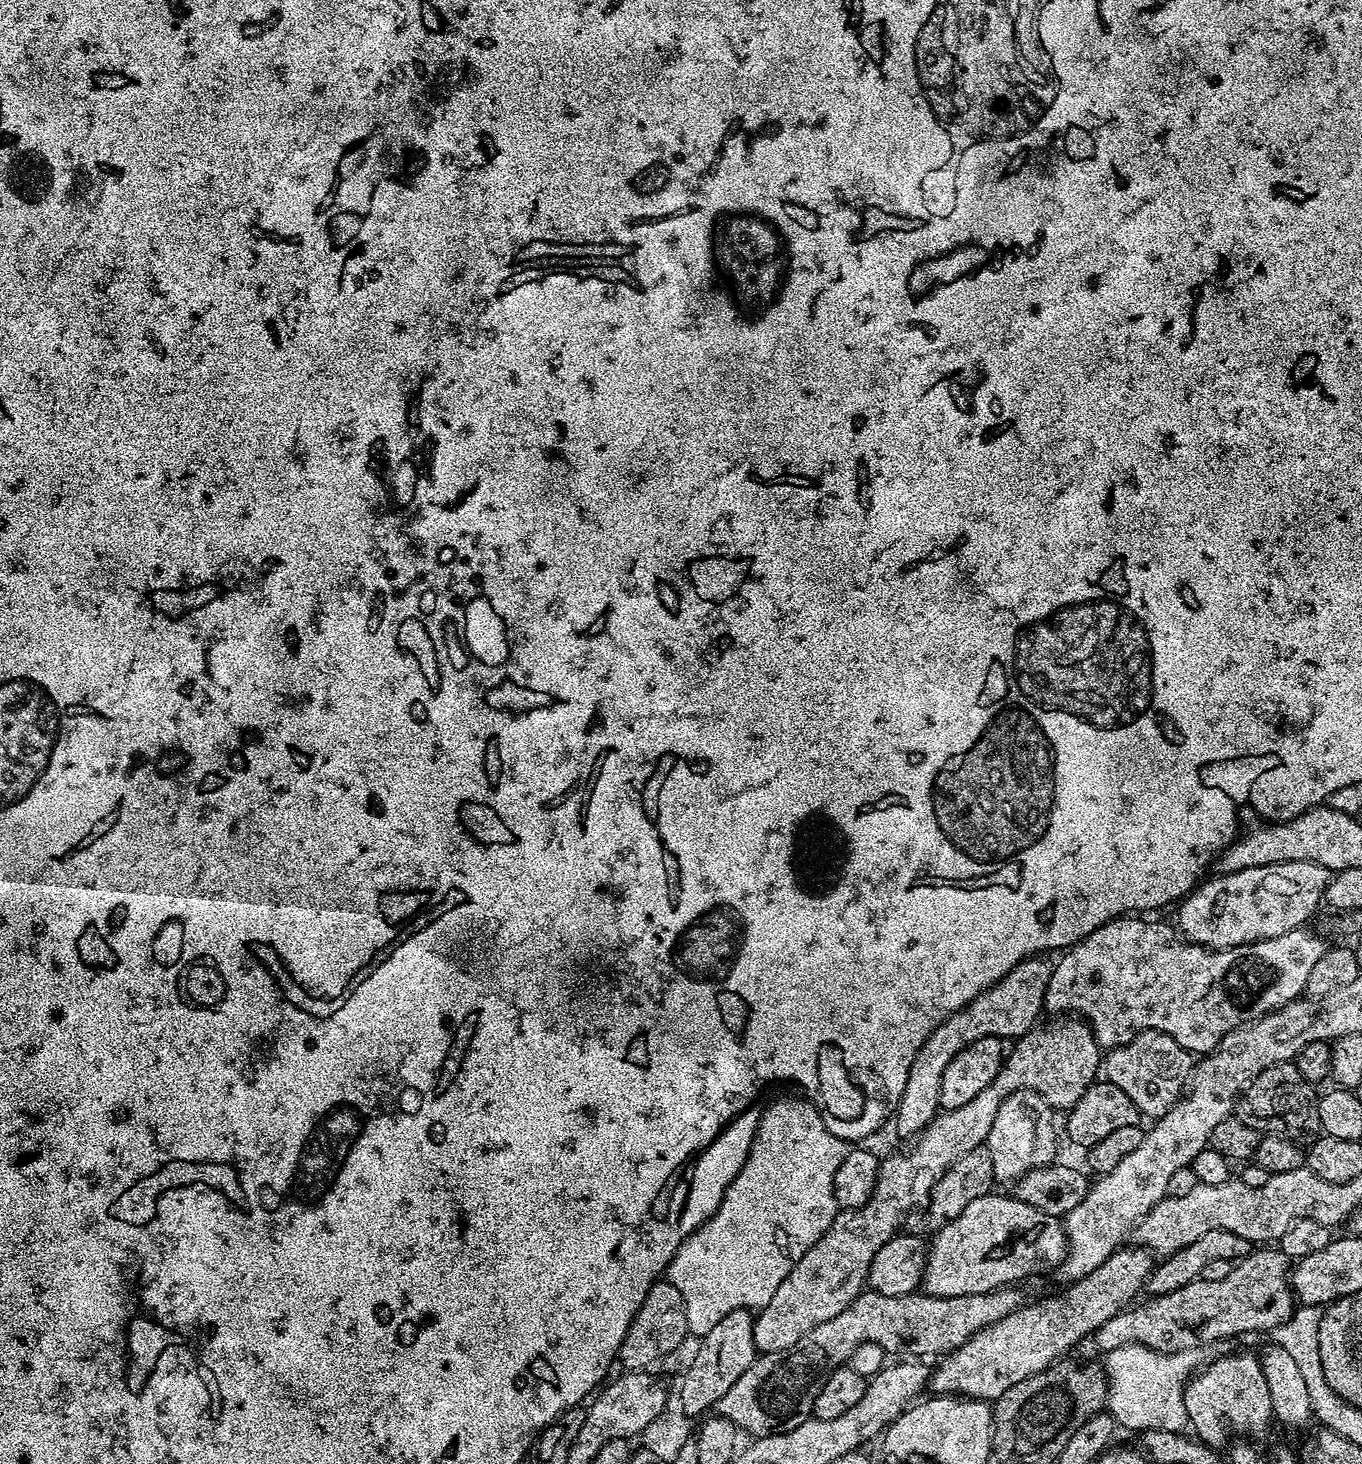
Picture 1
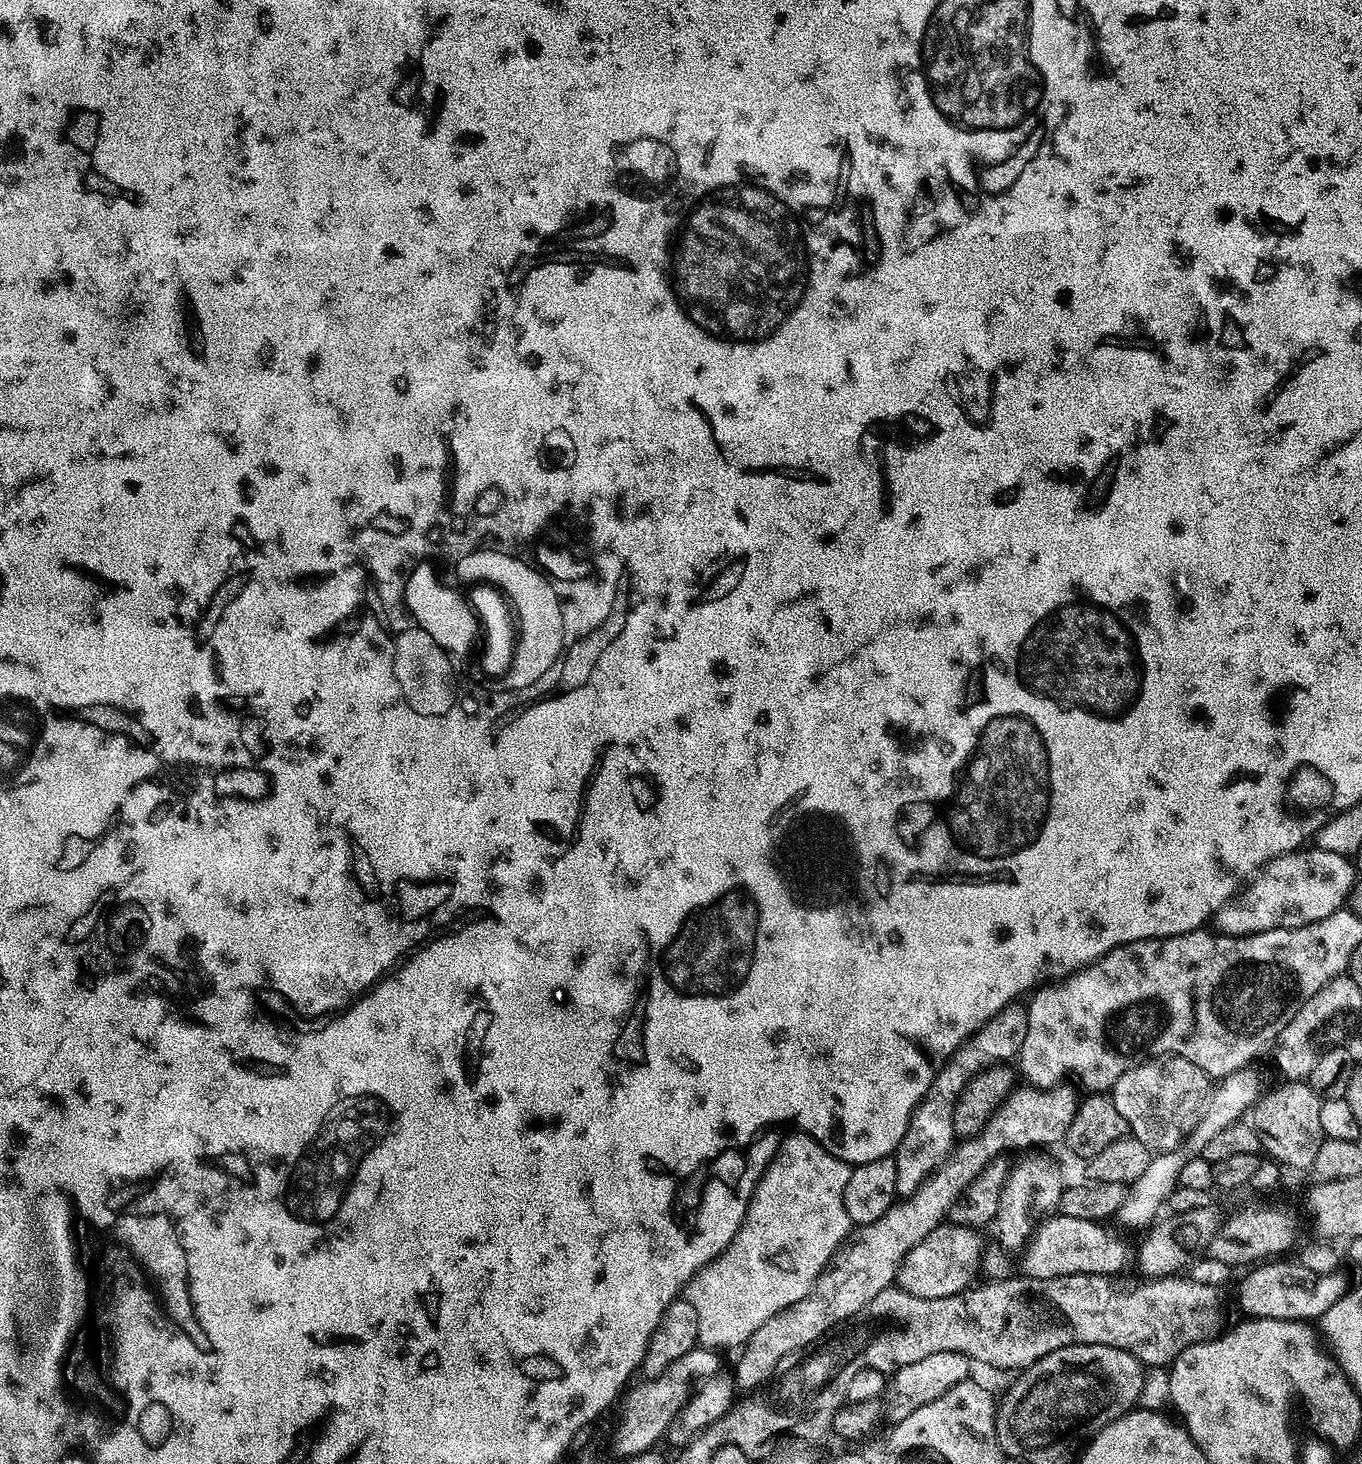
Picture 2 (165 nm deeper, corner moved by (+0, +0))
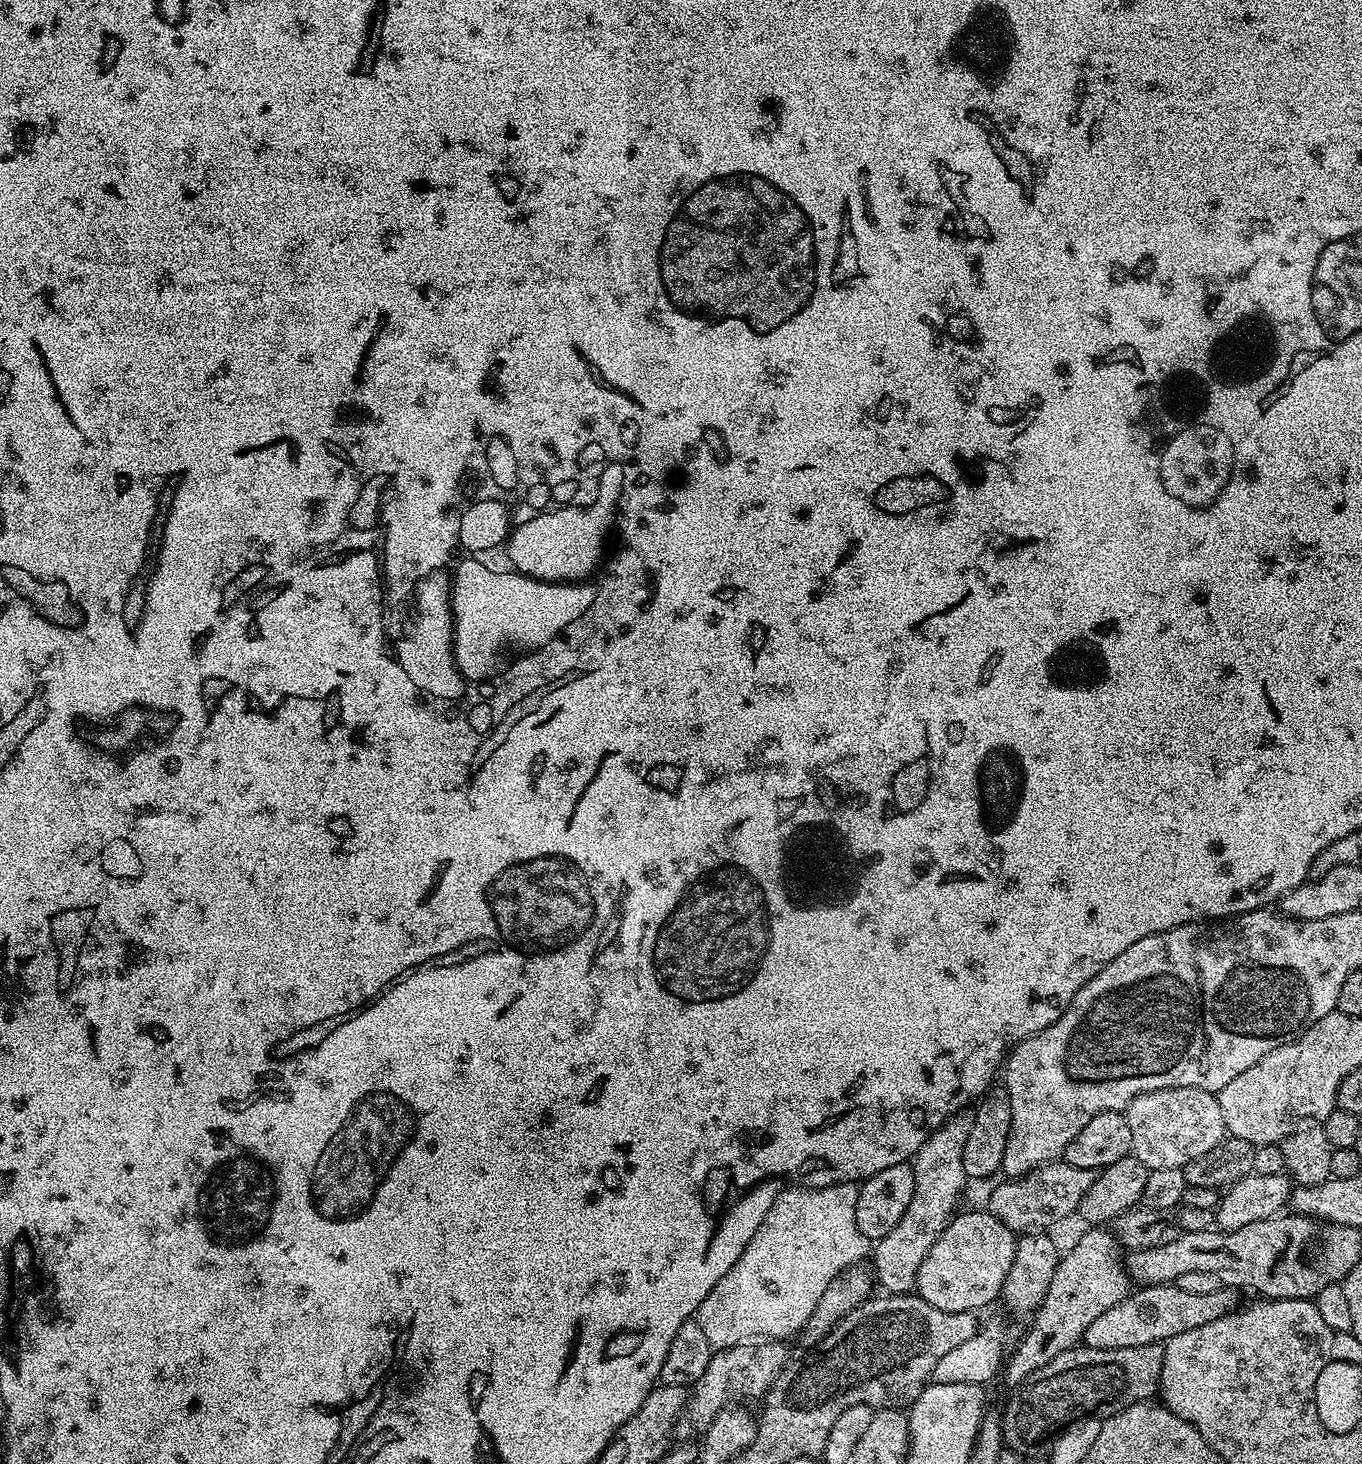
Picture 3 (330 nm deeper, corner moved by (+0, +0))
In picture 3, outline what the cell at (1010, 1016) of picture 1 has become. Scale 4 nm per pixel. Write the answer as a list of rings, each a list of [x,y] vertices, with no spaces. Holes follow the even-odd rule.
[[[961,1110],[951,1116],[949,1120],[945,1120],[944,1125],[929,1136],[928,1141],[919,1148],[910,1161],[914,1170],[914,1198],[910,1198],[910,1206],[906,1210],[906,1214],[902,1214],[898,1226],[894,1226],[894,1230],[890,1230],[890,1234],[875,1241],[874,1251],[870,1256],[870,1261],[872,1260],[876,1266],[876,1272],[874,1268],[875,1283],[879,1287],[881,1284],[884,1287],[881,1289],[885,1293],[903,1296],[915,1289],[916,1275],[926,1254],[930,1254],[930,1246],[934,1246],[934,1242],[938,1242],[942,1230],[946,1230],[946,1226],[952,1221],[953,1216],[957,1215],[956,1203],[959,1202],[960,1195],[964,1192],[964,1184],[966,1185],[966,1177],[962,1170],[962,1154],[966,1150],[966,1138],[970,1135],[972,1117],[971,1111]]]

